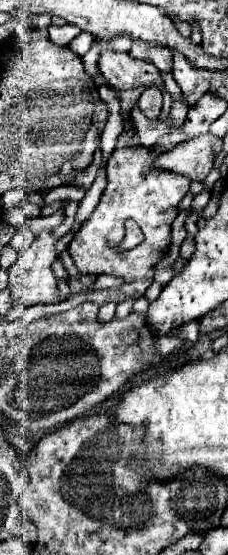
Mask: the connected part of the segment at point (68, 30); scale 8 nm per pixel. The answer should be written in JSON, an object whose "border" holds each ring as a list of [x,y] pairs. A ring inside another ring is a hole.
{"border":[[[51,24],[49,26],[49,38],[59,46],[67,46],[75,36],[77,36],[77,26],[73,24],[65,24],[65,26]]]}

